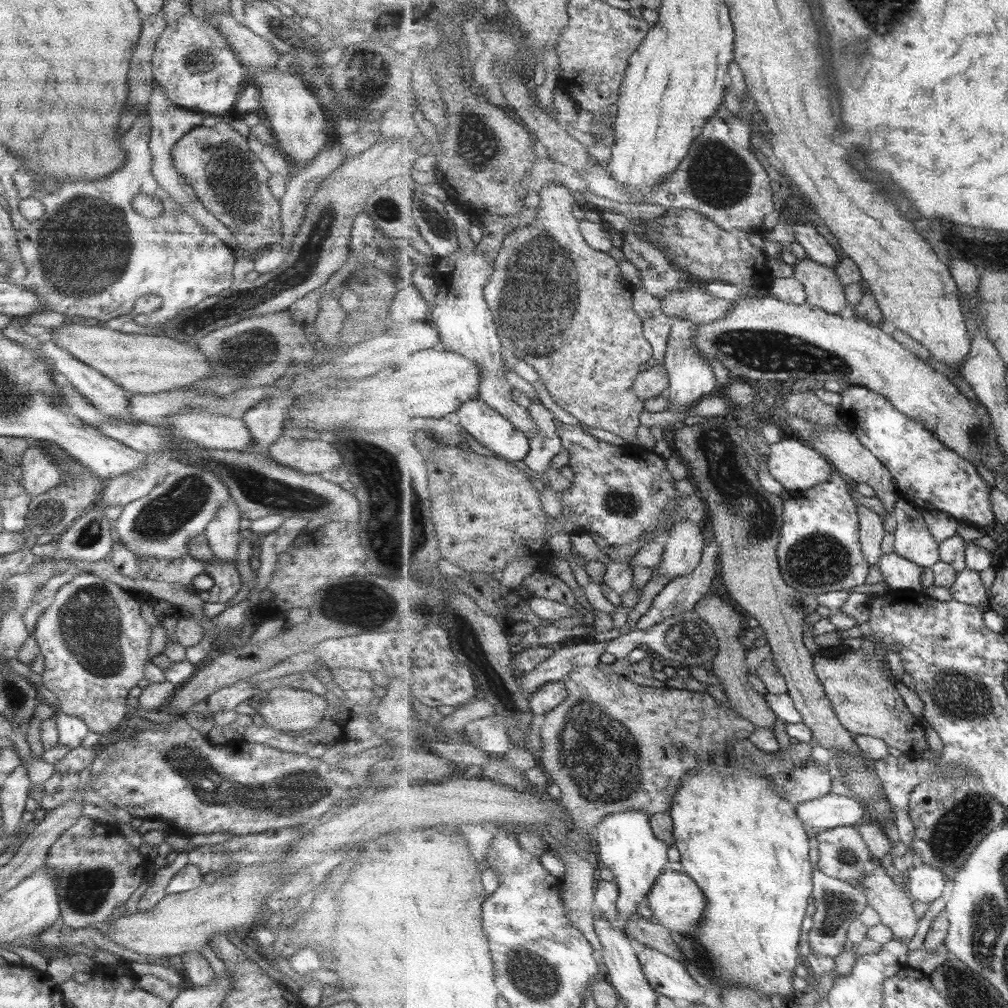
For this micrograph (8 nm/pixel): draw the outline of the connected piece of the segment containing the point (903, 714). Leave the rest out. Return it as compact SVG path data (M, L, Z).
M878 640L874 646L874 655L867 655L867 651L862 649L851 649L847 645L840 644L832 649L817 650L814 653L814 664L816 674L819 676L823 687L826 688L827 696L833 702L835 712L838 714L842 725L847 727L854 735L869 735L880 738L888 743L889 746L895 747L901 753L908 755L910 758L920 758L929 748L925 728L921 725L923 719L917 718L907 704L903 702L903 697L897 692L896 682L885 670L887 660L887 650L889 647L896 650L890 643Z

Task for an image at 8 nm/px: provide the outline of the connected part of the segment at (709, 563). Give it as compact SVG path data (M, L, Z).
M713 538L704 549L701 564L695 568L695 572L691 576L683 576L683 578L677 578L677 580L667 583L664 589L654 598L650 609L637 621L635 628L645 630L646 628L657 626L657 624L661 624L664 620L675 615L681 615L685 611L696 609L697 604L709 594L709 590L713 586L713 580L718 575L720 567L718 557L719 544Z

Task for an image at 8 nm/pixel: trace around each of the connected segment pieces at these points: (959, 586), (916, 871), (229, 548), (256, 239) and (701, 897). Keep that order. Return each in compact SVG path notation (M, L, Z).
M965 568L958 573L950 593L954 600L979 607L983 612L992 610L990 605L990 590L983 584L979 571Z
M921 864L909 870L904 885L908 886L914 902L930 905L939 897L946 895L950 883L944 872L938 868Z
M229 499L217 509L215 516L203 530L203 536L214 558L234 567L237 546L242 539L238 534L239 519L237 505Z
M219 119L217 126L204 128L199 126L187 132L179 139L170 152L174 169L194 191L195 197L203 208L223 223L233 235L237 246L241 249L242 258L254 261L270 244L280 237L282 226L279 222L279 202L267 189L267 179L270 173L263 167L261 161L247 147L246 138L232 130L224 120Z
M669 868L659 876L658 881L649 893L647 902L655 919L670 928L675 935L694 934L703 922L707 905L706 894L699 883L691 878L691 875L682 872L682 870L673 871Z

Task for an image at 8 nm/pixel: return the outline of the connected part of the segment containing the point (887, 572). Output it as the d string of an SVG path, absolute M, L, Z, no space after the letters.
M896 553L883 555L878 566L884 578L883 581L889 584L892 590L909 590L912 593L924 591L921 578L925 567L907 561L907 558Z

